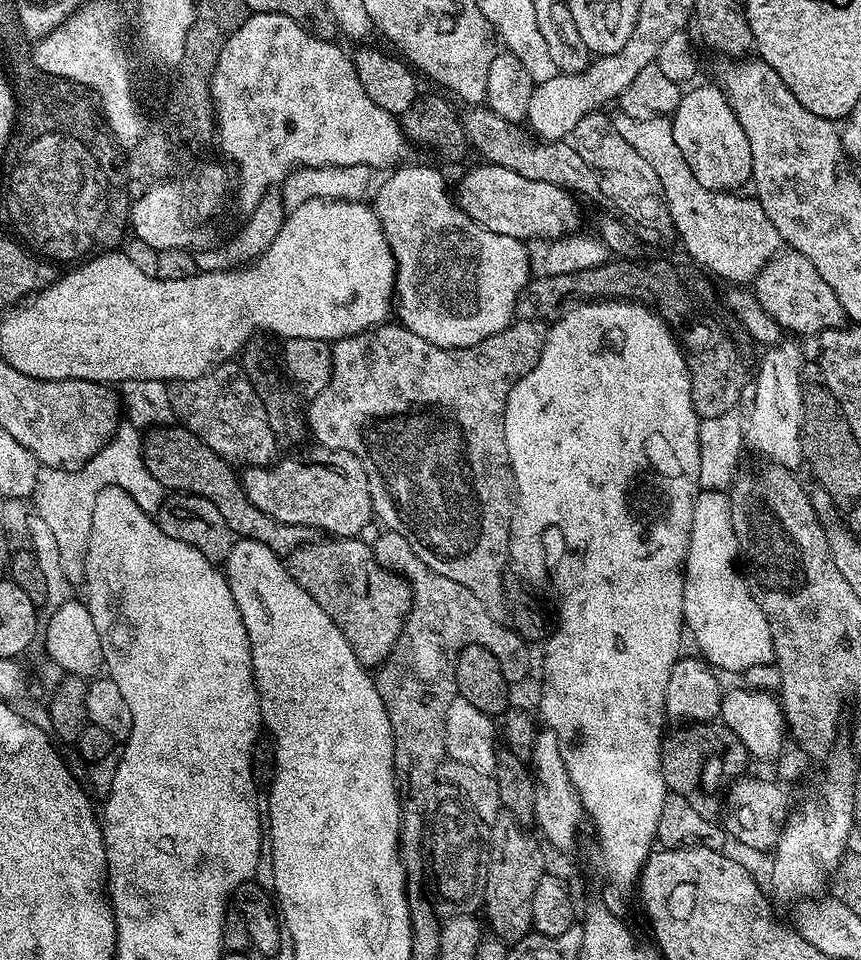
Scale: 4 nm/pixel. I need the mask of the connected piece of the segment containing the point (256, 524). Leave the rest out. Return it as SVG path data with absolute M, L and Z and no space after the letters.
M183 426L153 427L143 437L142 451L146 470L150 470L154 478L158 478L162 487L178 492L193 492L195 496L201 496L214 502L222 518L226 518L226 526L230 526L230 530L237 537L262 542L262 546L270 546L270 550L278 554L287 554L302 544L312 543L313 529L278 522L270 518L270 514L262 514L262 510L258 510L258 506L254 506L254 502L246 498L237 469L229 461L223 460L214 450L210 450L210 446L203 444L189 428Z

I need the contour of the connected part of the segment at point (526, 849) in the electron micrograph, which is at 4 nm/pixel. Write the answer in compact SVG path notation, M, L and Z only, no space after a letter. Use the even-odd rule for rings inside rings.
M501 814L491 823L483 905L489 924L506 944L516 943L531 933L535 887L547 871L546 856L538 844L539 839L527 832L509 814Z

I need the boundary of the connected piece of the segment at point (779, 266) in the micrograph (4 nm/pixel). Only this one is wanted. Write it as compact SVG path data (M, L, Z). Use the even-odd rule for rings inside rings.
M781 250L768 260L755 278L754 291L762 310L766 310L785 333L801 332L815 337L831 328L845 327L844 307L838 302L838 293L814 270L814 262L797 252Z

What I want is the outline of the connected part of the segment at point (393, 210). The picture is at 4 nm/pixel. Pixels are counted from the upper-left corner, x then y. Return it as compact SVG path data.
M412 163L389 171L388 181L379 185L374 196L376 217L384 228L392 257L396 259L394 292L398 297L398 312L400 308L399 323L434 346L474 346L513 323L518 294L534 272L528 261L529 245L513 236L494 234L494 230L488 230L467 216L450 195L449 185L448 188L444 185L444 176L438 169Z

